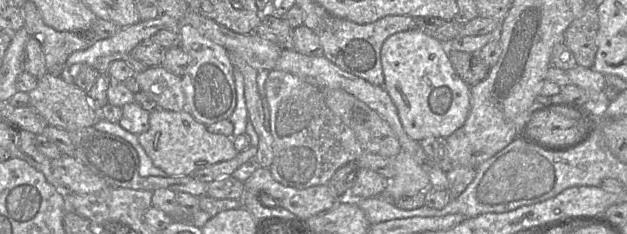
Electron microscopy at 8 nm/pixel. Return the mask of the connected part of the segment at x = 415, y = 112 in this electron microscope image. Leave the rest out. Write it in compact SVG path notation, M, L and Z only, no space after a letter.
M416 29L402 31L389 36L381 48L381 64L384 89L396 106L398 116L408 135L420 142L427 137L445 139L461 128L470 111L470 86L452 67L446 44Z

